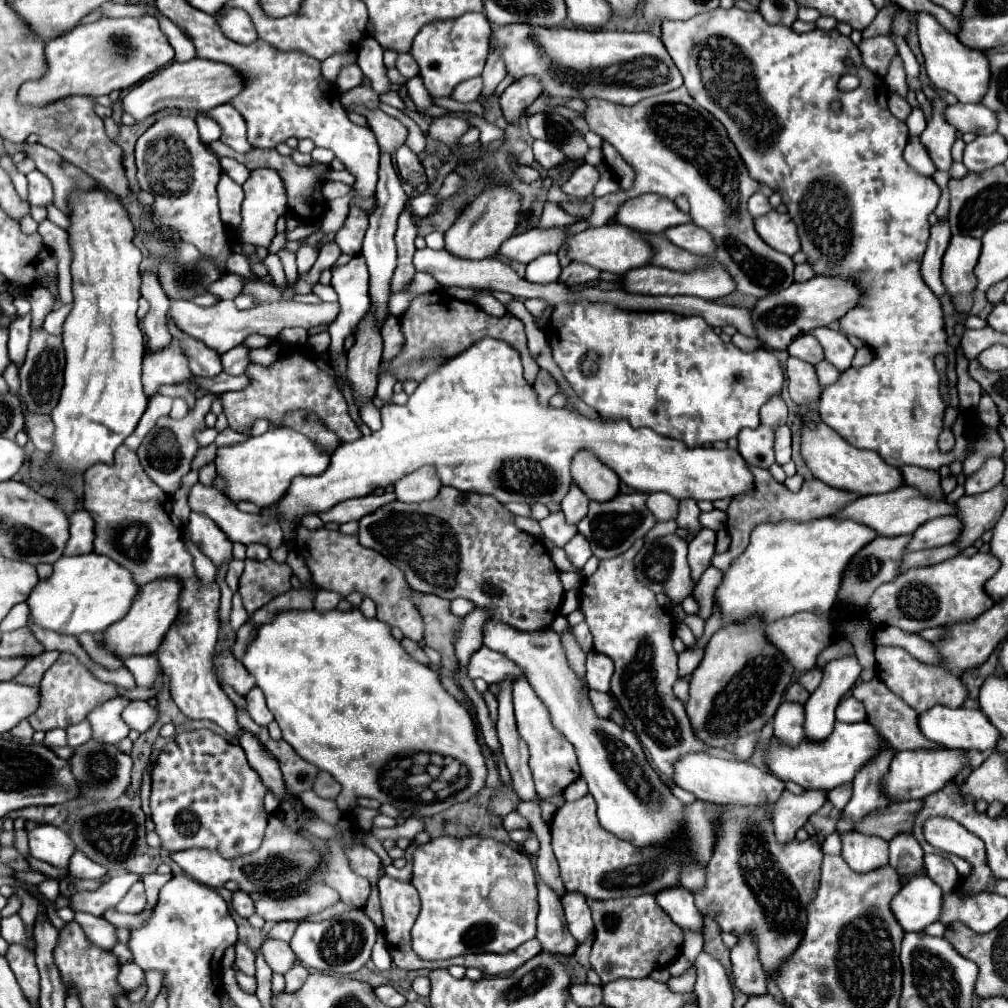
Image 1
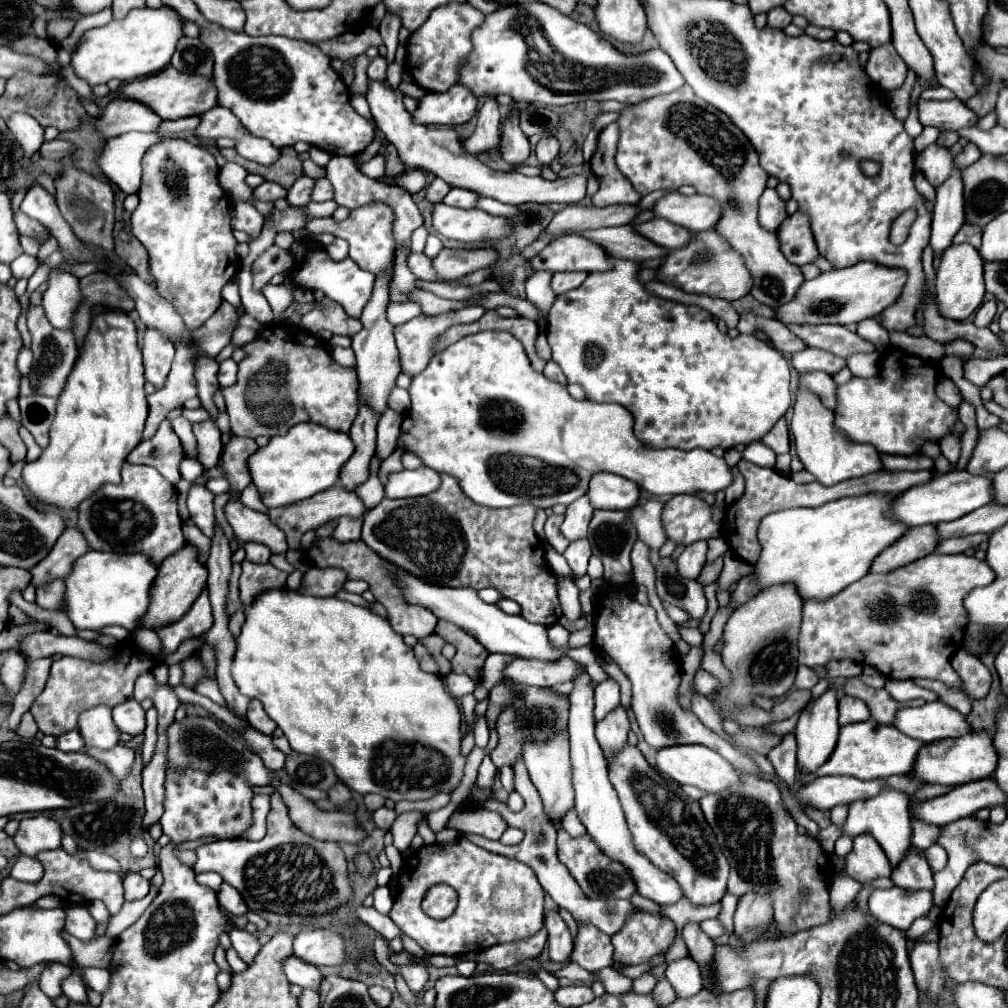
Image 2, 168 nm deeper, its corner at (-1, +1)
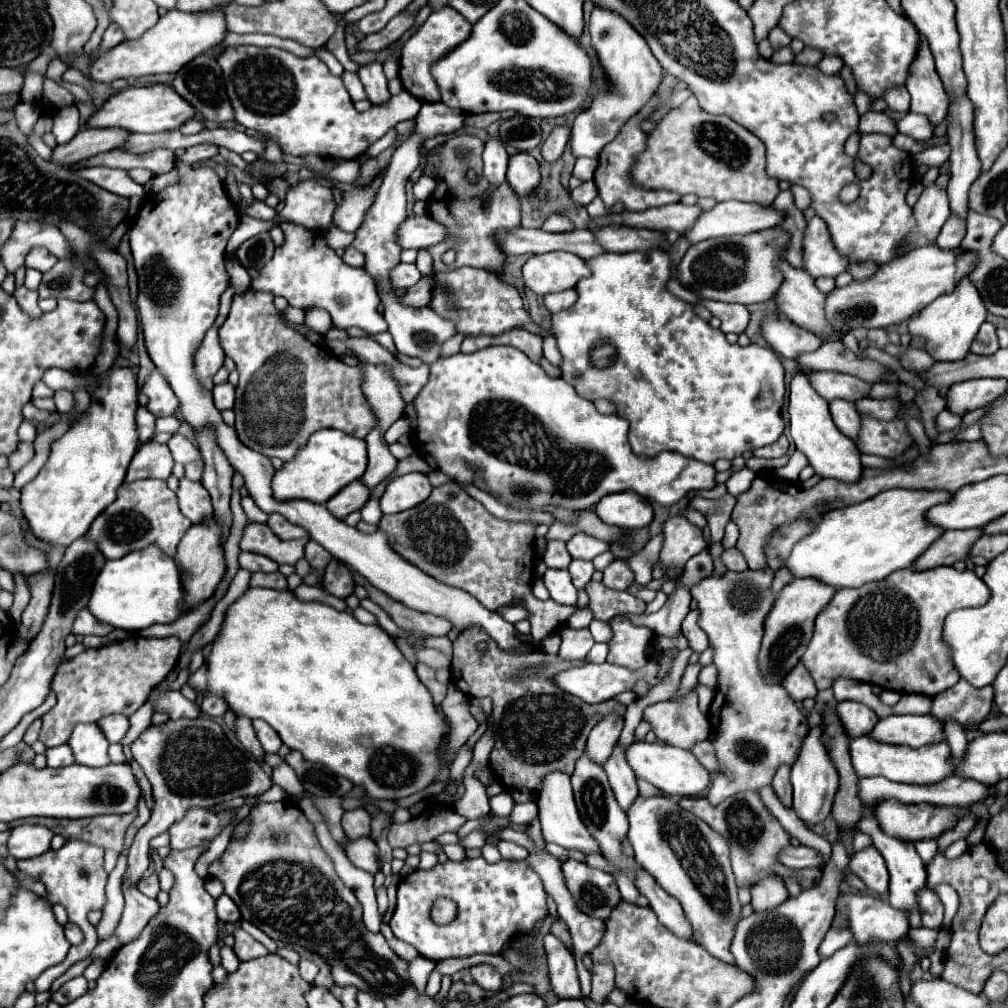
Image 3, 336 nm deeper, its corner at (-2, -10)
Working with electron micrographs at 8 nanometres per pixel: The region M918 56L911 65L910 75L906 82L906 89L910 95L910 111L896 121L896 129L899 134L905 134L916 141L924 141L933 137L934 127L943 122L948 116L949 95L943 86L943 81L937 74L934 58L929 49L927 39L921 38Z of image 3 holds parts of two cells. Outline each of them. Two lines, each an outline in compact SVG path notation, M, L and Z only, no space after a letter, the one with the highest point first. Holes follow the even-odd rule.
M921 38L918 56L911 65L906 89L910 95L910 111L921 114L936 127L948 116L949 95L937 74L934 58L927 39Z
M907 111L896 121L896 129L899 134L905 134L916 141L924 141L934 135L934 126L931 126L930 120L911 111Z

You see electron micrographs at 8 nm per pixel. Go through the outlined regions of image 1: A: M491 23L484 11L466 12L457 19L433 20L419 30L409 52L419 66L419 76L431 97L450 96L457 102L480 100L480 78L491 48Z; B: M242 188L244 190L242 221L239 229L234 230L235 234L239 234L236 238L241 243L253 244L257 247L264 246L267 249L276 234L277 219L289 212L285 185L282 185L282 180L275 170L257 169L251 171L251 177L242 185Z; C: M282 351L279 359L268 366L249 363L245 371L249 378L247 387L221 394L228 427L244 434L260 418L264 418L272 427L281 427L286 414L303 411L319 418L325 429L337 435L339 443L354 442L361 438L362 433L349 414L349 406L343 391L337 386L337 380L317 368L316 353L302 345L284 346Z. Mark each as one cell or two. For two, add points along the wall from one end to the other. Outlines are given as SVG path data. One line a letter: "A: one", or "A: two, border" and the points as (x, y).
A: two, border (479, 76), (461, 81), (452, 90), (450, 95)
B: one
C: one

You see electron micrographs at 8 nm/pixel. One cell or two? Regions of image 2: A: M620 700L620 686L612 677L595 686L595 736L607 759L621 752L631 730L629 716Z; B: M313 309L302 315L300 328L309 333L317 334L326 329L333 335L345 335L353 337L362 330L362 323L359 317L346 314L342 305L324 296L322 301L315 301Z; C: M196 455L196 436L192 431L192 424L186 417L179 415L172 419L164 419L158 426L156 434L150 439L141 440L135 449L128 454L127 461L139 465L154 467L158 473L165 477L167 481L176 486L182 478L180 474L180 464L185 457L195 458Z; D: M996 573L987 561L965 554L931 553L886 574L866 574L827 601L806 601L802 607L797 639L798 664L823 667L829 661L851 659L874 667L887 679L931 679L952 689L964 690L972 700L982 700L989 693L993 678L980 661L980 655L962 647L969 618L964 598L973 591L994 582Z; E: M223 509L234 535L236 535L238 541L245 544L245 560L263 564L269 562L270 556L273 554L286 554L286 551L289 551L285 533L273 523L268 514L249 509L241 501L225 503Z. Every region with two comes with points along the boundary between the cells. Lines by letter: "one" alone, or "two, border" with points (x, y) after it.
A: two, border (619, 703), (607, 713), (595, 722)
B: one
C: two, border (171, 421), (171, 428), (181, 442), (187, 456)
D: two, border (962, 647), (949, 659), (949, 662), (959, 676), (963, 689)
E: two, border (244, 543), (252, 541), (263, 544), (272, 554)

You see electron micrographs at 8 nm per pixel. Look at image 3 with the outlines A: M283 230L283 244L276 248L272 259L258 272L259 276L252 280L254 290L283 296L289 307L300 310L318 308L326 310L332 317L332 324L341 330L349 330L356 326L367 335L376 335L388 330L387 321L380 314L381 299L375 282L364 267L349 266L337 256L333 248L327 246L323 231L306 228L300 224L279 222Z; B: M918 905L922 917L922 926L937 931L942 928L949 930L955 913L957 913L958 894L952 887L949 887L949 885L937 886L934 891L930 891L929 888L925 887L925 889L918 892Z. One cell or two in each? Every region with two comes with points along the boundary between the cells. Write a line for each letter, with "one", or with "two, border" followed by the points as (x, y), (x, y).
A: one
B: two, border (935, 890), (943, 906), (942, 923), (944, 927)

